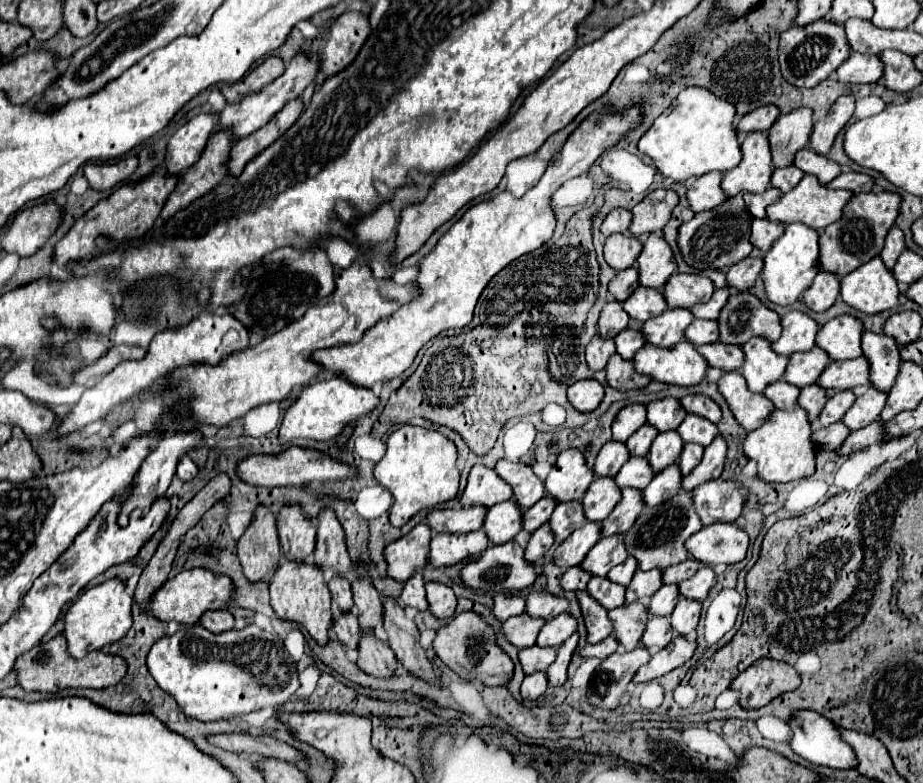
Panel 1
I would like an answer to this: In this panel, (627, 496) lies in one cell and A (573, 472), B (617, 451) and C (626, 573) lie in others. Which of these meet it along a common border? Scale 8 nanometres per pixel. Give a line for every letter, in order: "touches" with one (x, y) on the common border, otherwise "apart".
A: apart
B: apart
C: apart

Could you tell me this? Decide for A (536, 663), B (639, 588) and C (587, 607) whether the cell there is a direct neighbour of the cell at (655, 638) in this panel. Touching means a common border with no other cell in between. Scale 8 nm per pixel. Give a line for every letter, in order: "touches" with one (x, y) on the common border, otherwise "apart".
A: apart
B: apart
C: apart

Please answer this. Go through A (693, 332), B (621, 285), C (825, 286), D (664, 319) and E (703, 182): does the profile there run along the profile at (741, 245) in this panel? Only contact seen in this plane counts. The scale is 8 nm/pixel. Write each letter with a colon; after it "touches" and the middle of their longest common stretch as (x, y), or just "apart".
A: apart
B: apart
C: apart
D: apart
E: touches (711, 208)

